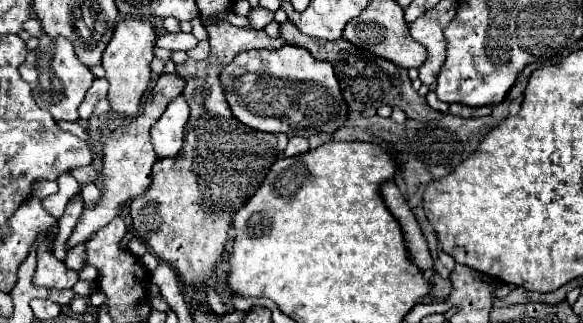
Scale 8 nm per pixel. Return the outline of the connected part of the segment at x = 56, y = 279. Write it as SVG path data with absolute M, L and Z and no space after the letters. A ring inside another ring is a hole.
M51 235L45 243L39 243L37 247L37 269L33 275L33 283L47 289L73 287L79 281L77 271L67 269L63 261L55 259L53 253L49 251L49 245L51 245Z

